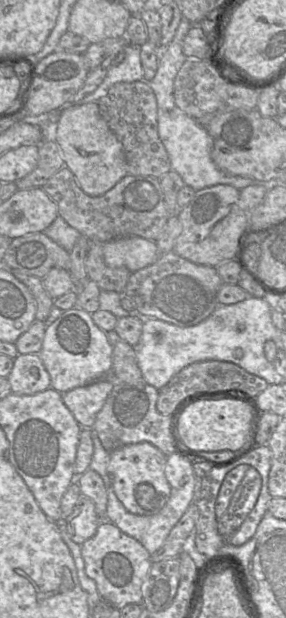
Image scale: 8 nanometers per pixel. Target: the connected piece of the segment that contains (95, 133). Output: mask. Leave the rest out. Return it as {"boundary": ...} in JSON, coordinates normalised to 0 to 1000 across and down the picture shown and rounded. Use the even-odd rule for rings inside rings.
{"boundary":[[[336,165],[220,172],[192,230],[227,269],[259,282],[280,304],[318,319],[360,316],[448,282],[430,235],[357,189]]]}

